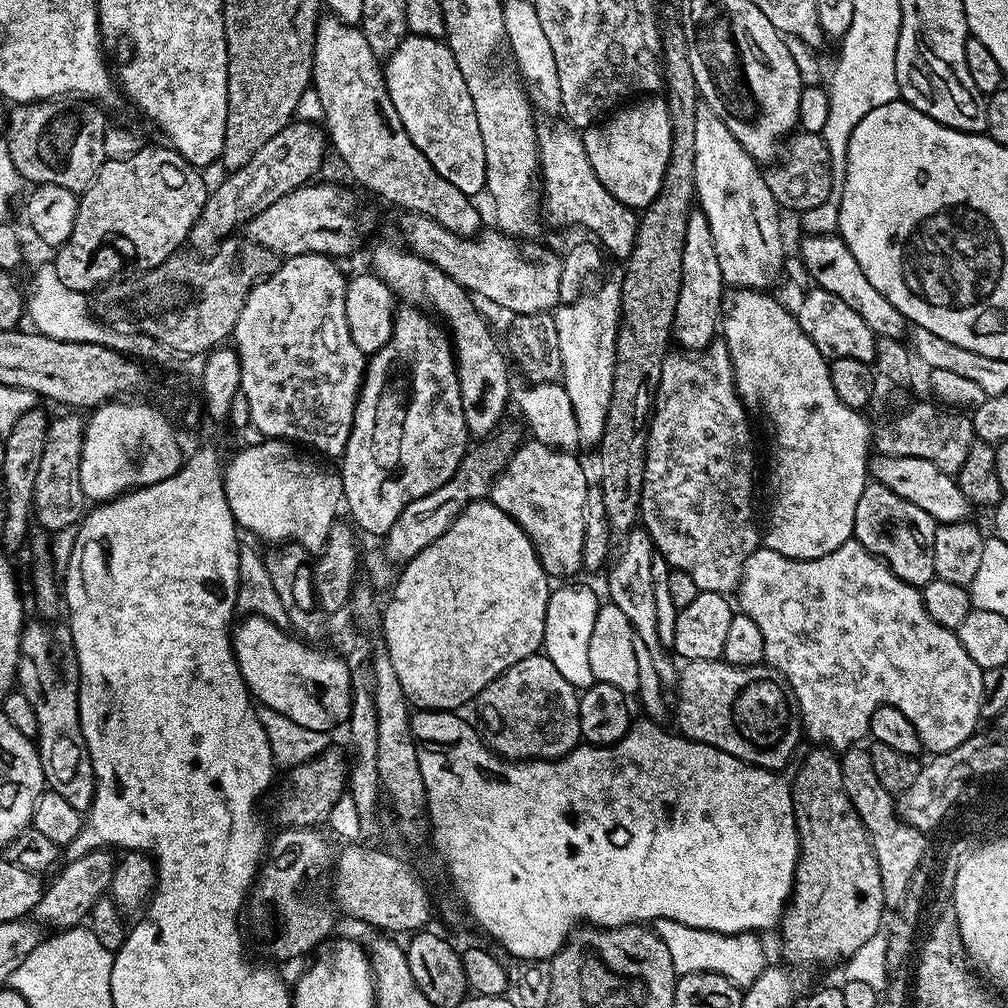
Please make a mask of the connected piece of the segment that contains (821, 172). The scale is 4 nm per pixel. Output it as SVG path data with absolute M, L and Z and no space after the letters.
M797 131L788 137L783 156L784 165L781 168L767 169L764 172L766 186L770 186L770 194L774 194L777 205L781 209L789 208L792 212L808 212L811 208L822 207L831 196L833 199L832 163L821 133Z

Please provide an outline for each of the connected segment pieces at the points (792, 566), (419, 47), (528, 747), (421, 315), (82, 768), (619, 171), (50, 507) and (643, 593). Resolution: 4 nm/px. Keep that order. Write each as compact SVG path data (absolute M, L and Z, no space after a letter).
M856 539L848 540L842 546L838 546L838 550L813 560L795 560L786 558L763 546L756 548L754 554L750 554L750 558L746 558L744 563L744 569L740 575L739 596L739 611L754 618L758 630L762 630L765 661L779 670L794 690L796 704L800 707L802 732L805 737L814 735L816 728L820 728L821 734L828 740L863 741L860 739L869 735L868 727L874 710L882 706L894 706L898 710L902 710L902 714L906 714L906 718L910 718L910 722L914 722L914 730L918 730L921 745L927 751L929 748L929 753L935 754L954 750L954 746L962 746L965 737L960 733L960 728L972 728L976 723L981 723L980 703L985 698L985 669L976 665L974 658L970 658L970 654L966 654L966 646L962 646L962 642L957 638L953 629L942 626L938 622L934 622L934 618L930 618L924 605L921 589L915 584L902 582L902 578L895 576L892 569L879 556L872 556L870 550L866 550L866 546L862 546Z
M434 36L404 37L390 54L383 65L386 90L390 94L390 102L394 102L394 110L398 110L398 118L402 118L402 126L406 126L406 134L410 134L410 142L426 154L430 166L446 178L446 182L454 182L458 190L462 190L470 198L476 198L486 188L486 150L482 150L482 130L478 130L478 114L474 114L474 102L470 98L470 90L466 90L466 82L462 78L462 70L458 70L458 62L454 62L454 54L443 39Z
M543 654L527 656L522 662L514 662L494 682L490 682L480 691L474 701L474 708L480 711L480 724L478 731L485 744L506 760L556 760L559 756L565 756L572 752L581 743L580 719L580 697L577 688L566 682L565 678L558 672L557 667L550 658Z
M404 306L401 312L399 309L395 313L394 335L388 347L371 353L367 361L350 438L343 456L338 460L340 481L344 487L343 503L346 512L348 508L351 523L361 533L369 532L377 538L387 536L390 526L398 522L398 514L402 514L410 502L438 490L451 476L455 476L469 444L468 427L462 414L456 357L449 333L427 311Z
M36 621L25 623L24 633L20 635L20 661L16 667L16 684L22 694L34 708L37 719L37 734L34 739L36 751L40 754L45 785L51 791L62 794L74 810L87 813L96 793L96 775L84 735L80 732L80 663L76 657L76 648L72 645L72 632L64 622Z
M640 98L582 132L586 158L598 174L598 182L627 208L643 210L658 194L666 162L670 158L670 114L663 98Z
M68 415L72 416L64 416L61 420L53 419L49 423L46 446L42 450L42 463L38 465L38 479L34 482L32 502L35 519L40 519L41 529L52 534L79 525L86 512L86 497L80 485L80 455L84 445L85 421L76 417L79 415Z
M640 526L633 528L627 536L623 537L621 544L624 545L621 546L620 553L618 553L618 548L607 569L607 572L609 571L607 599L614 606L618 606L618 610L622 610L622 614L626 614L626 618L630 618L633 632L646 642L646 647L650 650L654 667L658 670L662 684L665 686L675 685L678 679L678 664L670 655L669 649L661 644L658 634L658 613L655 606L653 581L653 563L658 553L655 546L652 545L650 534Z

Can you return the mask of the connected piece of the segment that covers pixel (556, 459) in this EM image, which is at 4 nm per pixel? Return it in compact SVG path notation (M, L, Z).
M531 438L525 439L521 443L520 447L517 448L515 454L510 457L506 462L506 466L500 471L500 475L497 476L495 482L492 484L492 491L490 493L490 499L493 504L496 505L500 512L510 514L518 522L518 526L522 526L522 530L530 538L530 542L534 546L534 550L538 554L538 558L542 562L545 572L548 573L549 577L556 578L556 576L566 576L562 578L572 578L576 571L581 571L584 568L582 562L582 538L584 537L584 507L586 506L586 498L588 497L588 490L590 487L590 481L588 476L584 473L584 468L580 465L580 460L568 450L561 450L558 448L552 448L548 444L543 444L537 440Z

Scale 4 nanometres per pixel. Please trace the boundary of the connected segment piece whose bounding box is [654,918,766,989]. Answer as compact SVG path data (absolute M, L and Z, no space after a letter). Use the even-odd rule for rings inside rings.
M661 918L655 921L654 930L662 942L666 942L666 950L670 950L670 959L674 962L677 977L695 972L713 972L722 974L731 984L741 989L750 987L762 974L766 967L764 961L764 944L755 932L712 932L694 926L686 926L677 920Z

